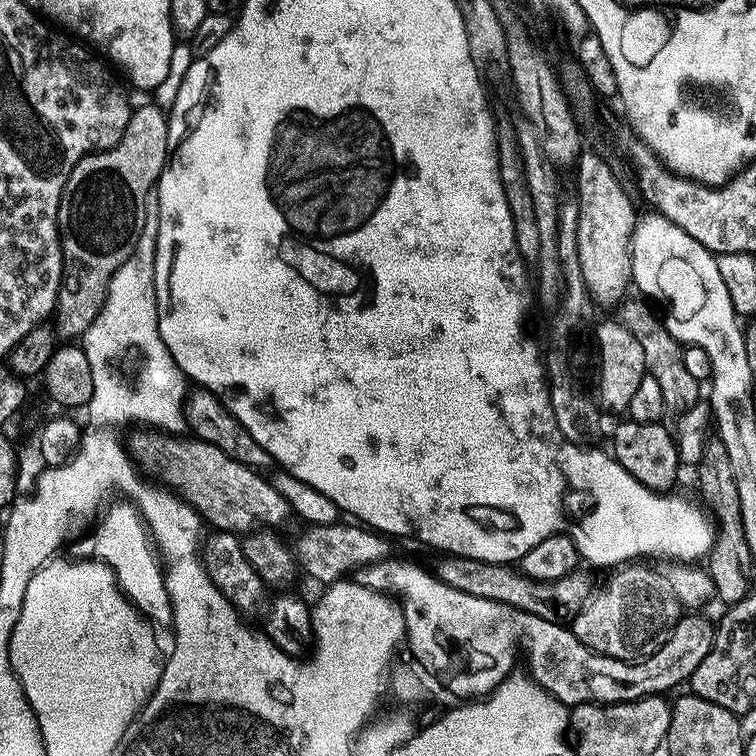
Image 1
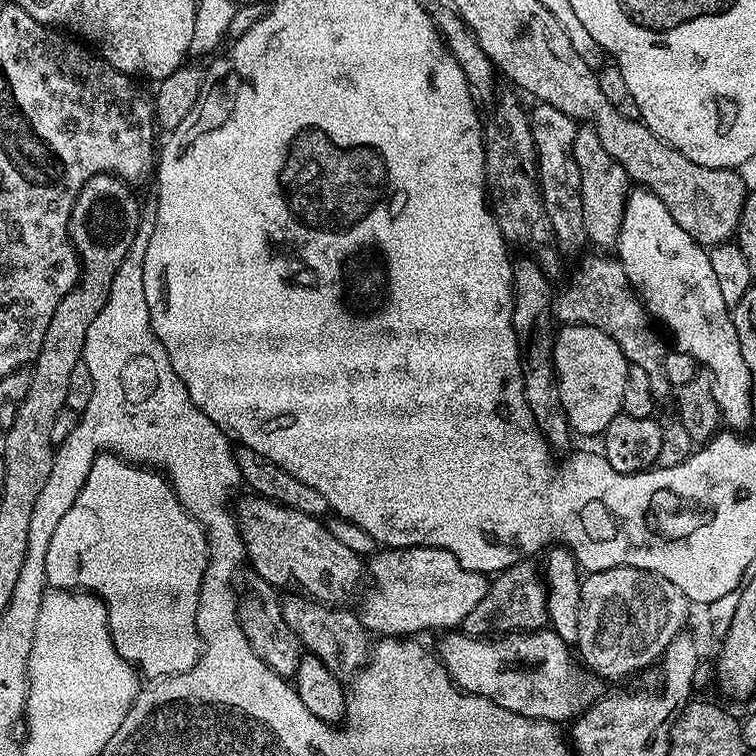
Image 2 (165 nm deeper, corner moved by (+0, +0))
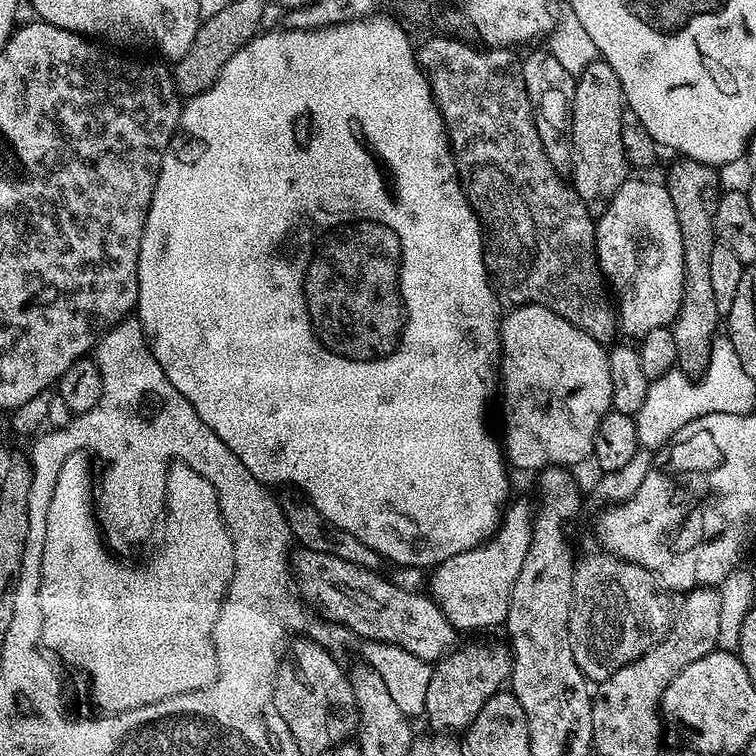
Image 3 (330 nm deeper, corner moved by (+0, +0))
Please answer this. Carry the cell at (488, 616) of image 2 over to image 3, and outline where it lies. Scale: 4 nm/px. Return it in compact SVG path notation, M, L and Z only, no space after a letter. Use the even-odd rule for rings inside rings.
M457 647L432 668L430 686L426 686L424 716L436 734L463 733L474 722L478 710L495 692L509 683L513 655L504 648Z

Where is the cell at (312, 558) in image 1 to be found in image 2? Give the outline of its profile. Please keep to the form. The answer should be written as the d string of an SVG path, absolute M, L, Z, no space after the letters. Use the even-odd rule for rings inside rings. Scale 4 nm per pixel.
M430 546L384 548L367 561L366 568L380 592L365 594L358 615L369 633L381 632L384 638L408 638L431 628L459 629L466 614L482 602L490 583L485 573L466 570L454 554Z

